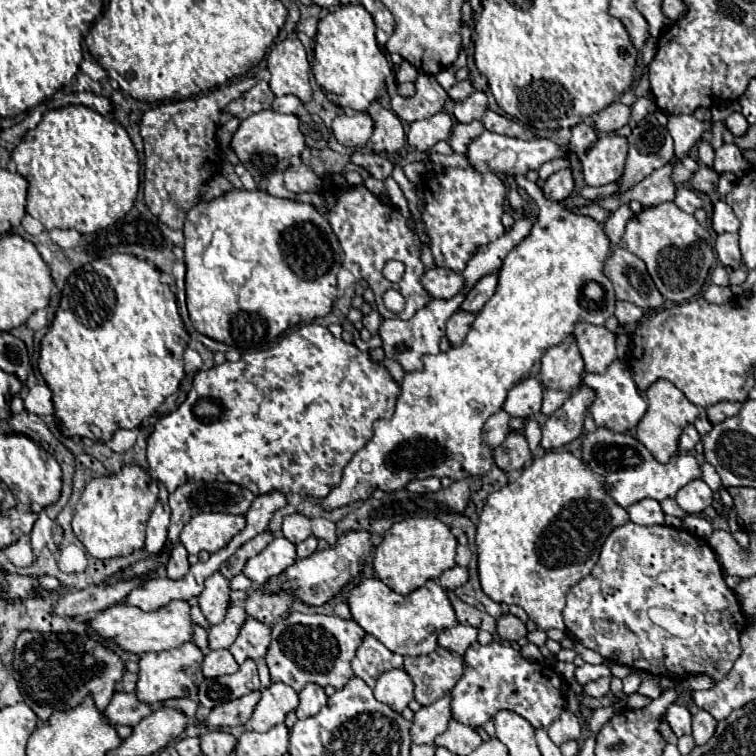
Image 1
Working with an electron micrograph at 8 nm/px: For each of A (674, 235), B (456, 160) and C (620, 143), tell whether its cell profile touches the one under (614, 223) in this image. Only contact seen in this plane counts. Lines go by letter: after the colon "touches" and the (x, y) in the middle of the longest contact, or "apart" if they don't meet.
A: touches (624, 229)
B: apart
C: apart

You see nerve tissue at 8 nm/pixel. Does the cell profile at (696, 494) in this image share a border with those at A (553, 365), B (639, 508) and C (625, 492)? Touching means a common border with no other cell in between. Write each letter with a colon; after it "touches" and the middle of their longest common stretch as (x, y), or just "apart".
A: apart
B: apart
C: touches (686, 484)

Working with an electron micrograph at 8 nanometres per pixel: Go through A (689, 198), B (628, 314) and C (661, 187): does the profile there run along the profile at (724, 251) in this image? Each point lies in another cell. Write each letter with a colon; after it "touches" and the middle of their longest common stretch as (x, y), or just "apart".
A: apart
B: apart
C: apart

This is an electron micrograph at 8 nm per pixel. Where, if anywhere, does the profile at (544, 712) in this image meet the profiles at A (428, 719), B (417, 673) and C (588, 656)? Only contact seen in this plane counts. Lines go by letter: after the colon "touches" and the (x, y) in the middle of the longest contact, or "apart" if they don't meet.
A: touches (450, 704)
B: touches (460, 677)
C: apart

